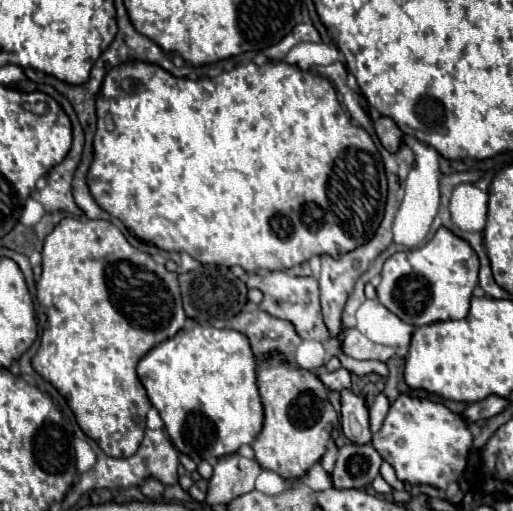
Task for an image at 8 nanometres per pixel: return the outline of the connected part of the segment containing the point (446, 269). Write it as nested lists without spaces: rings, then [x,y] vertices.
[[[439,228],[435,236],[425,242],[417,250],[403,250],[395,252],[385,264],[381,272],[381,284],[377,286],[377,298],[379,302],[391,310],[395,316],[399,316],[403,322],[411,326],[425,326],[439,320],[461,320],[469,314],[469,302],[473,296],[475,286],[479,284],[479,258],[475,250],[469,246],[467,240],[455,236],[447,228]]]

